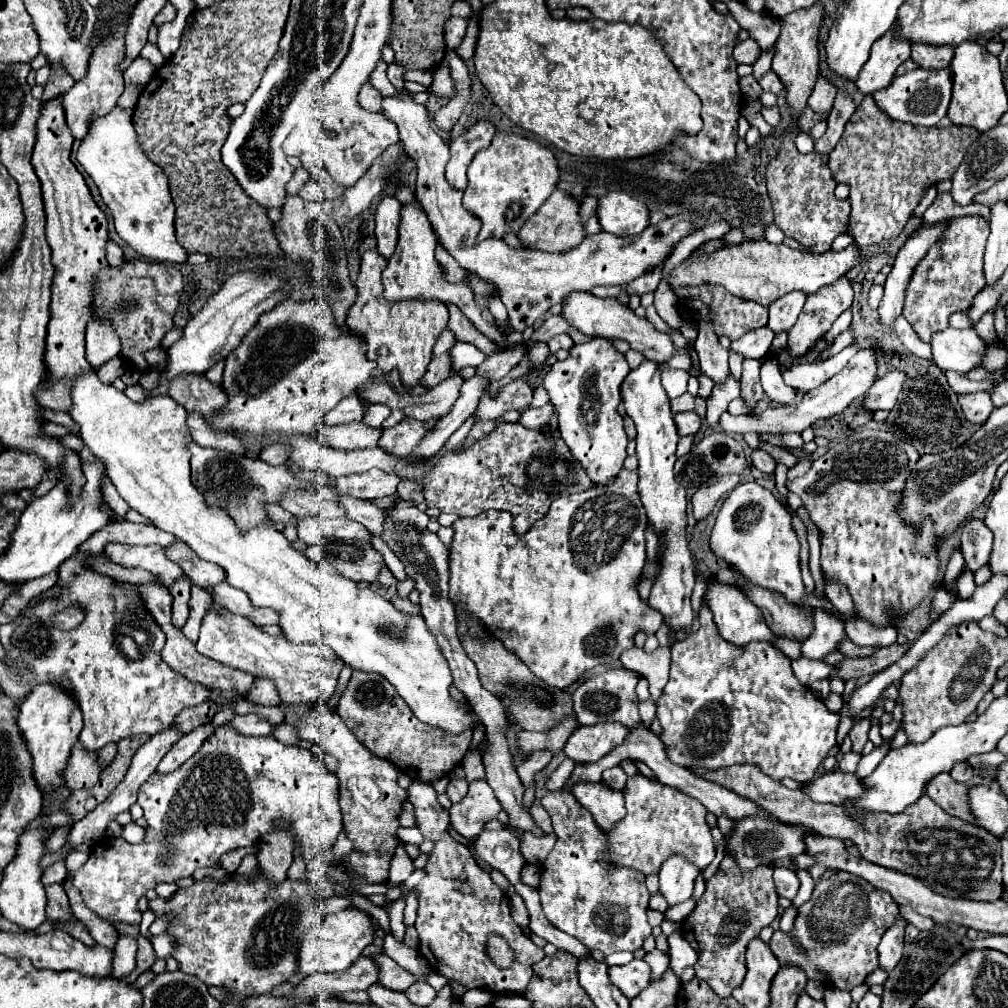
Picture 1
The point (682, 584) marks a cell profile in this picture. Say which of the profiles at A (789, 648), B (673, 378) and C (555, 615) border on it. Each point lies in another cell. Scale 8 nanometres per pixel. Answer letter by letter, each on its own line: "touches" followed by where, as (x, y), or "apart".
A: apart
B: touches (662, 384)
C: touches (639, 496)

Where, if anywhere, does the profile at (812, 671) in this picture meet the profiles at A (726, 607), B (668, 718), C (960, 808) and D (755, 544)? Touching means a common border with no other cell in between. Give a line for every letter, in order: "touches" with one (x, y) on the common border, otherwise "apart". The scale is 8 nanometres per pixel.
A: apart
B: touches (796, 676)
C: apart
D: apart

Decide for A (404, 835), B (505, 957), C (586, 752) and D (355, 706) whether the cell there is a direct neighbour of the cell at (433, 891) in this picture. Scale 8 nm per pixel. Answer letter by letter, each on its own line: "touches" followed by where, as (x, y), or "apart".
A: touches (420, 832)
B: touches (507, 946)
C: apart
D: touches (421, 781)

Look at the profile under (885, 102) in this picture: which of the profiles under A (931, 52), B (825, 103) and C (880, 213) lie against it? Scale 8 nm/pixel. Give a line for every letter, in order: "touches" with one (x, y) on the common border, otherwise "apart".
A: touches (932, 69)
B: apart
C: touches (898, 120)

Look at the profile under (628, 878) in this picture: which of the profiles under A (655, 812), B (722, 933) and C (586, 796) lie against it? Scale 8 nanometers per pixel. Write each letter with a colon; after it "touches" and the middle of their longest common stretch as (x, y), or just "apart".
A: touches (616, 862)
B: apart
C: touches (587, 810)

